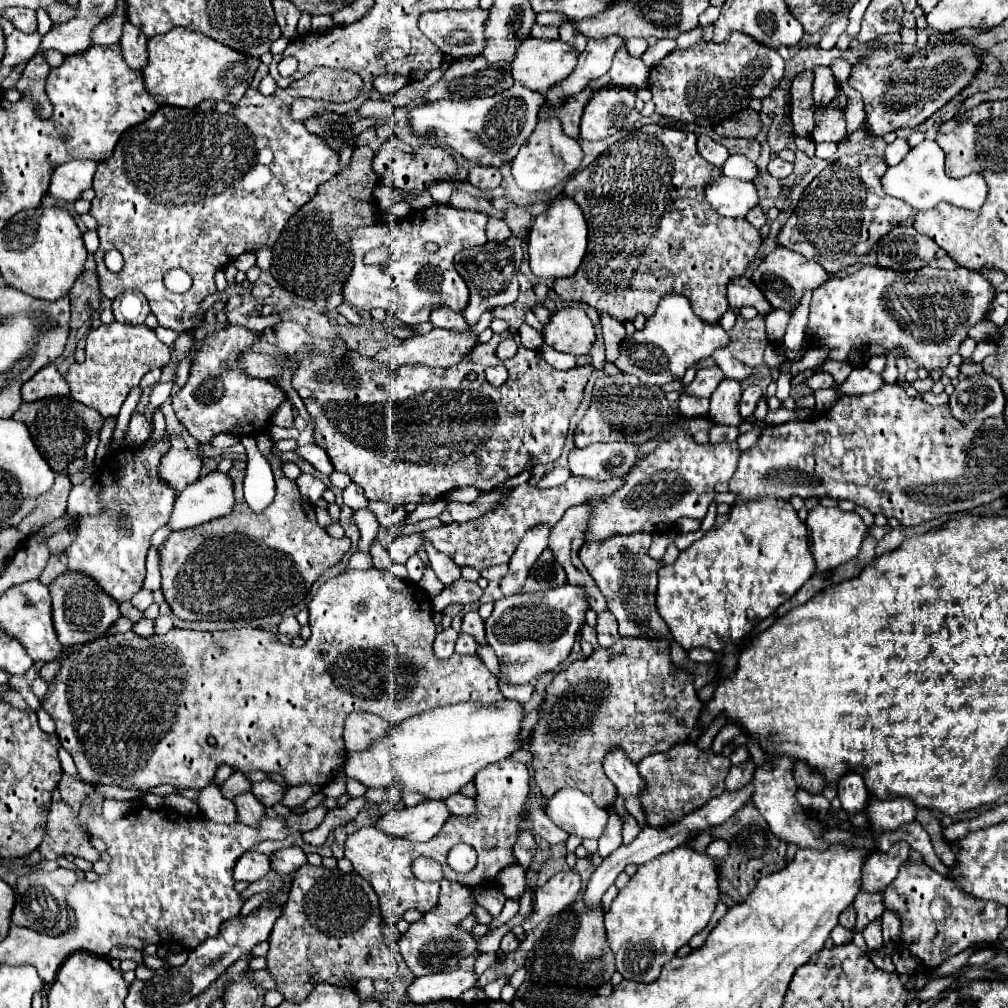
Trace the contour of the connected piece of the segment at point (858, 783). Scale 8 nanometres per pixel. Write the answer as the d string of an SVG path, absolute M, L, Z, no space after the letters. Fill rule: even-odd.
M848 773L838 781L838 799L842 801L842 809L850 815L866 809L870 795L864 789L864 781L858 773Z

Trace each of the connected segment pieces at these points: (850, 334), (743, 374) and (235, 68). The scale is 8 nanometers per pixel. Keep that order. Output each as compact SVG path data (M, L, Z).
M862 267L848 277L830 277L830 281L812 293L808 343L812 347L828 345L832 349L830 359L846 361L854 367L864 367L872 355L886 355L888 349L902 345L902 349L908 349L908 357L916 361L918 367L926 367L928 371L944 369L950 357L958 353L958 347L966 339L968 329L986 319L992 299L992 285L980 273L968 269L944 271L924 267L916 273L892 273L890 269Z
M720 349L720 353L714 353L712 357L716 359L716 365L724 371L724 375L728 379L734 379L734 381L740 381L742 383L744 379L748 379L748 377L754 375L754 369L748 367L748 365L744 365L744 363L740 363L740 361L736 361L730 355L728 349Z
M176 27L164 35L148 39L148 63L142 69L142 75L148 93L152 93L160 105L196 107L206 99L226 103L240 101L258 65L260 59L244 57L244 53L236 53L202 33Z

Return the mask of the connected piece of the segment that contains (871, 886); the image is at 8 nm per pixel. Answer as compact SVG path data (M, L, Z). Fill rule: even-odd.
M896 841L888 853L872 851L862 865L862 885L866 893L884 893L884 889L894 881L898 869L908 861L910 845L906 841Z

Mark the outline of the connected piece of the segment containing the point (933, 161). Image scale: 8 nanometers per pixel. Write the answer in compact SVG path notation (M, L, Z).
M924 139L898 165L888 167L888 171L882 177L884 191L896 199L906 201L908 205L912 205L918 211L928 211L928 209L936 207L940 201L948 201L956 207L978 209L986 201L986 193L988 193L988 185L986 185L984 177L980 177L976 173L976 175L962 177L962 179L950 179L944 173L944 157L946 155L936 141Z

